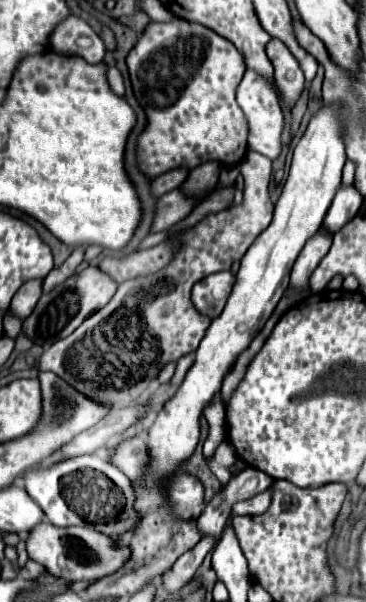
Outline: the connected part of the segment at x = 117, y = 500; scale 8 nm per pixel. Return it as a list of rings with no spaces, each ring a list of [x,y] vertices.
[[[96,454],[74,456],[60,460],[50,468],[32,470],[22,476],[22,482],[26,492],[54,526],[90,526],[106,536],[112,536],[132,530],[138,520],[132,482],[116,466]]]

